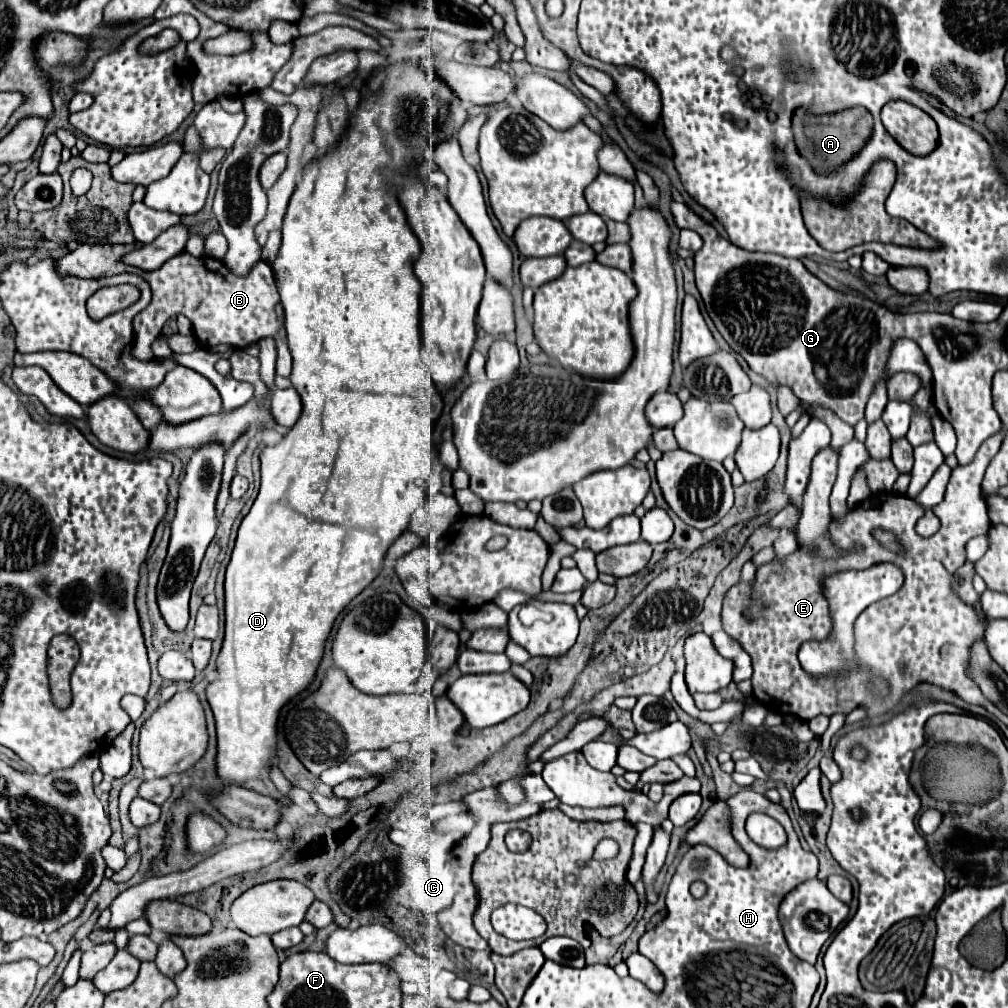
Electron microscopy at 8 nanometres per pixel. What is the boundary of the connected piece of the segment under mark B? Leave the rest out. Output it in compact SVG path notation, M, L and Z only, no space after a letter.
M182 251L156 271L138 271L138 267L132 267L132 271L144 277L152 287L150 305L140 311L132 323L132 356L140 361L154 357L152 343L161 333L164 323L178 313L184 313L190 319L200 347L230 345L234 349L246 349L268 335L276 335L280 329L280 321L274 313L274 305L280 301L280 295L274 271L266 261L254 263L244 277L238 277L218 259L194 257L188 251Z

